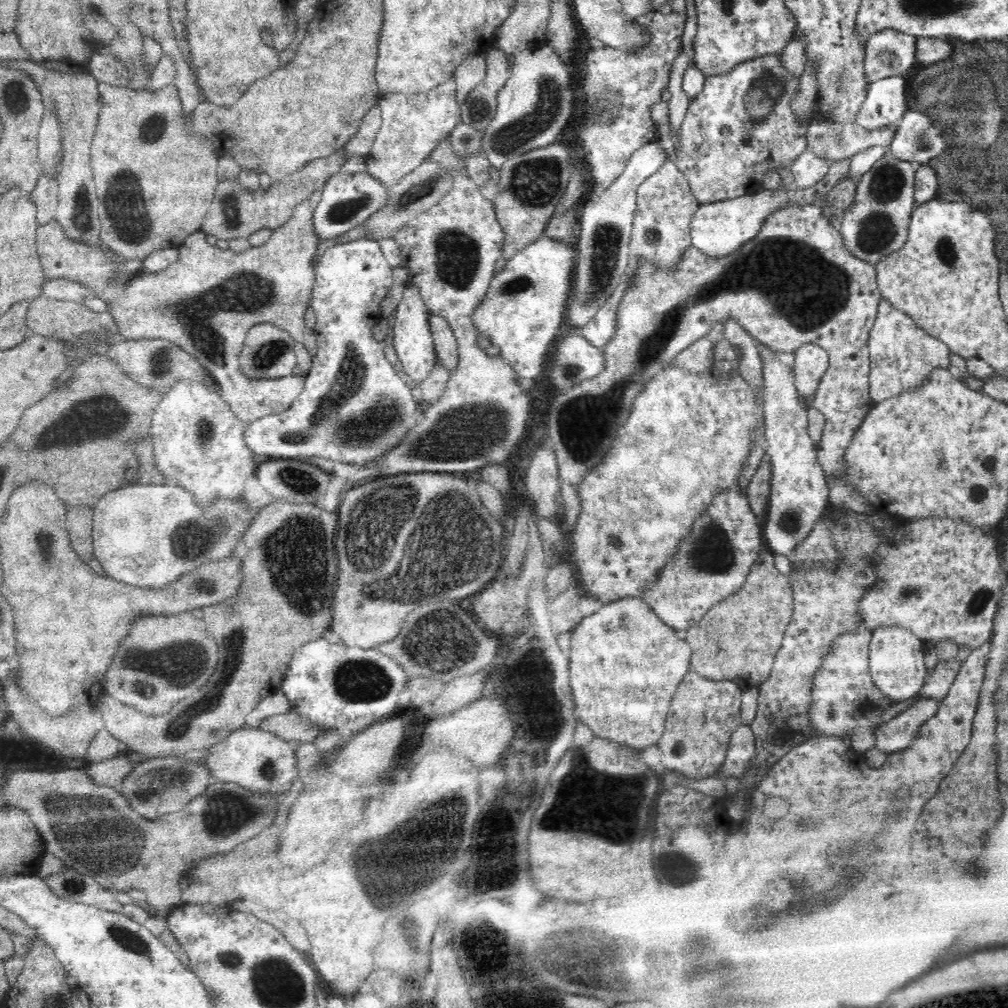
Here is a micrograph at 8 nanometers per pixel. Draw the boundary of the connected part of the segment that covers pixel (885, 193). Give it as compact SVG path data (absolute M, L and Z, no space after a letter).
M889 152L862 175L853 205L842 214L838 226L846 250L852 256L876 265L884 256L902 248L916 207L915 172L910 161L900 160Z

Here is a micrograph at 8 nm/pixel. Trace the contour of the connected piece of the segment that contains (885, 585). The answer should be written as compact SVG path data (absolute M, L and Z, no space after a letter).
M898 516L893 517L896 518L896 523L898 523L900 527L906 529L906 536L904 536L902 543L882 544L882 546L878 546L878 550L876 550L875 560L873 561L873 570L875 570L876 576L876 580L874 580L875 584L868 593L862 596L862 600L858 602L858 611L862 613L865 626L872 631L879 627L898 626L906 628L923 640L926 649L934 647L937 642L943 640L953 640L958 646L968 646L968 648L971 649L982 646L982 644L991 638L990 634L992 634L995 622L994 616L999 607L1000 598L1002 598L1003 588L1007 582L1007 575L1002 571L1000 565L1000 558L998 557L994 537L986 535L982 527L962 522L961 518L960 520L952 520L951 518L942 516L928 516L928 518L920 518L920 520L912 522L912 520L903 520Z

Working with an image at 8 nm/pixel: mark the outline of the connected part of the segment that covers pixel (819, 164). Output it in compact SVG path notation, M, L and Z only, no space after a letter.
M806 149L792 162L791 171L794 177L794 186L798 189L813 187L828 174L831 163L830 160Z

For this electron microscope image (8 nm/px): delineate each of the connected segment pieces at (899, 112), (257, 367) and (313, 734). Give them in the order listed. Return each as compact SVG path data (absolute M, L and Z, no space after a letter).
M910 70L903 76L892 76L870 83L868 96L864 99L864 104L855 118L855 123L868 130L878 130L889 127L889 124L898 125L906 112L918 112L918 110L910 110L910 106L908 106L908 96L906 96L908 74L910 74Z
M260 323L248 329L238 358L240 372L248 378L282 378L290 376L298 362L294 352L296 341L275 324Z
M290 709L286 713L266 718L260 724L260 729L273 732L285 741L313 743L320 734L328 732L331 728L316 725L306 716Z

